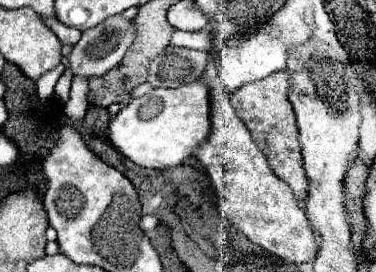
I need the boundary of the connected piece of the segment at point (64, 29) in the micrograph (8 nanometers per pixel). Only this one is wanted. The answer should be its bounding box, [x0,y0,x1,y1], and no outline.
[43,18,81,44]

